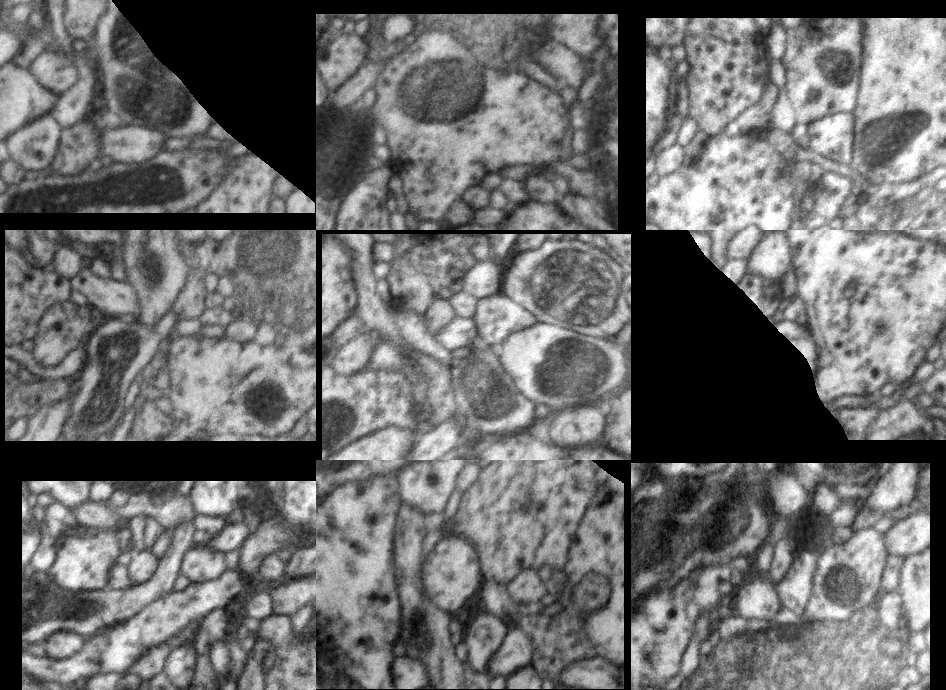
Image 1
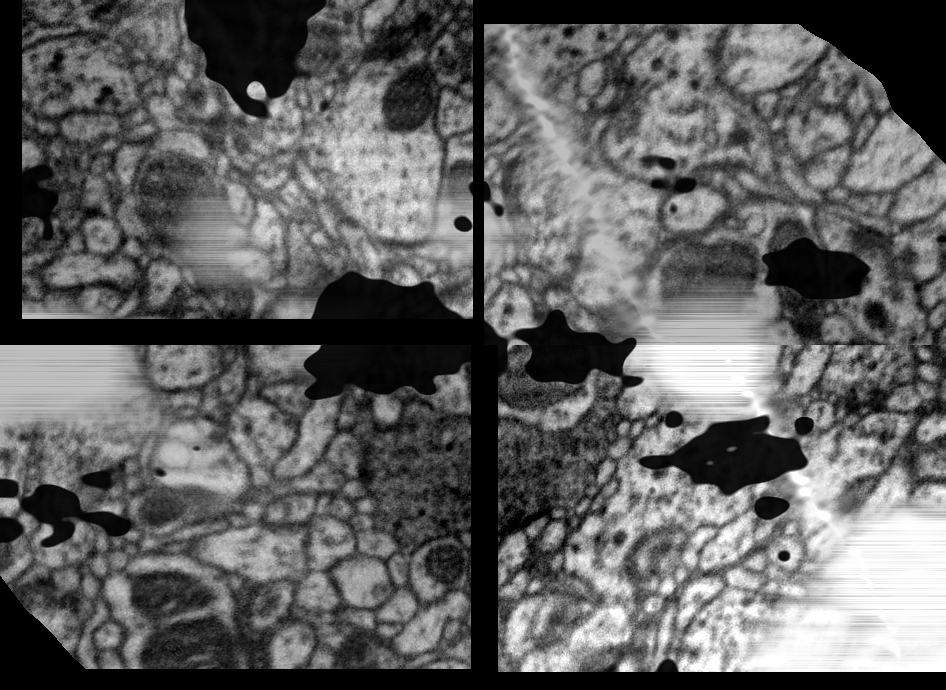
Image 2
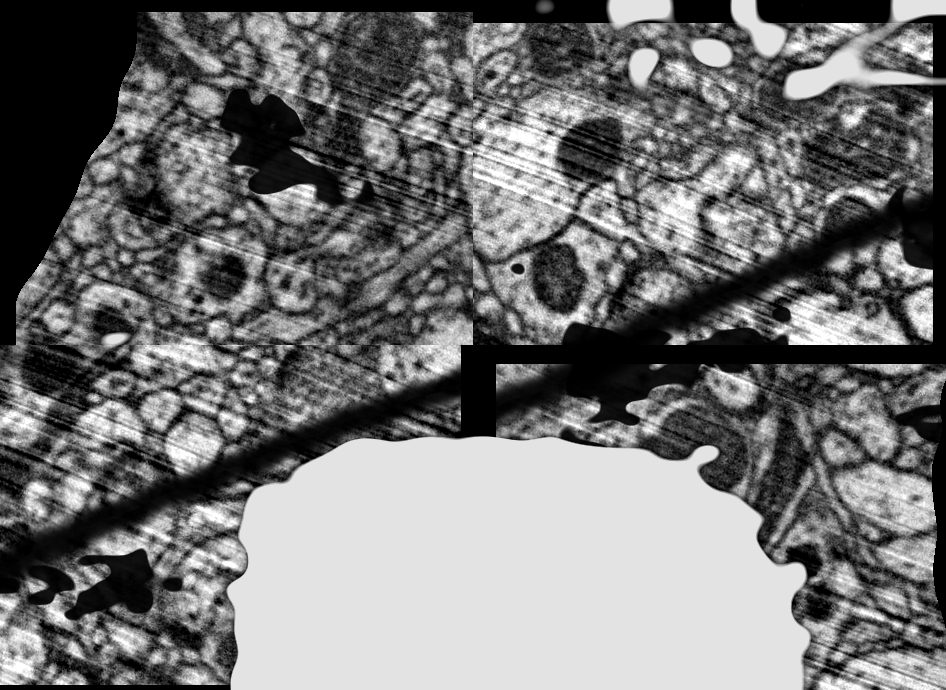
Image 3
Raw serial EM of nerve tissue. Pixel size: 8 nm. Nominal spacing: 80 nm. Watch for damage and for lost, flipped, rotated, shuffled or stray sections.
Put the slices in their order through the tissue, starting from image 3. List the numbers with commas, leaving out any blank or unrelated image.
3, 2, 1

